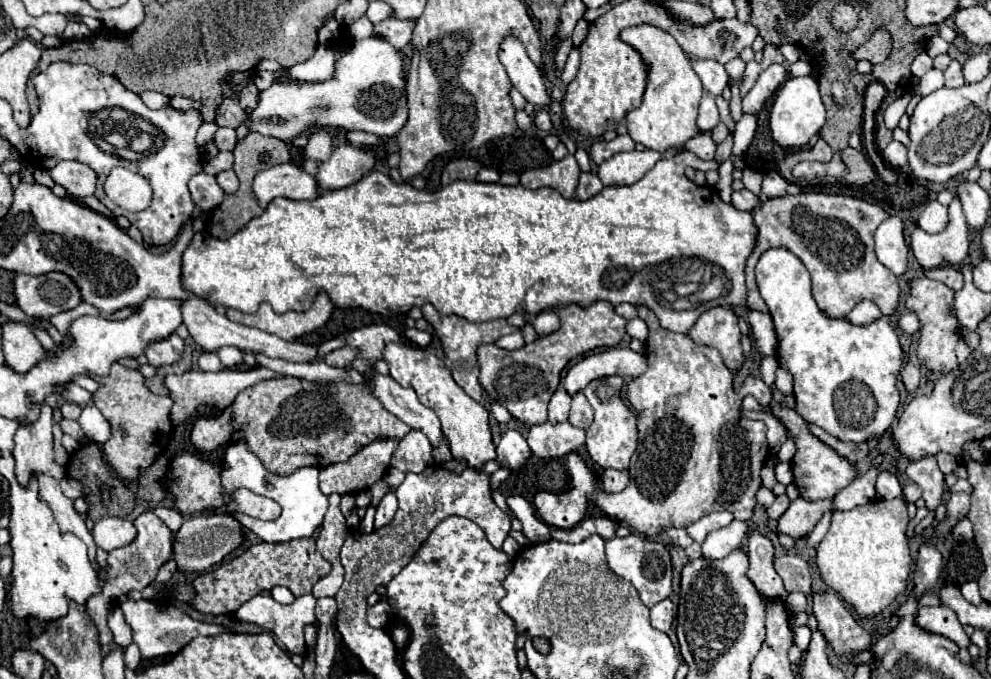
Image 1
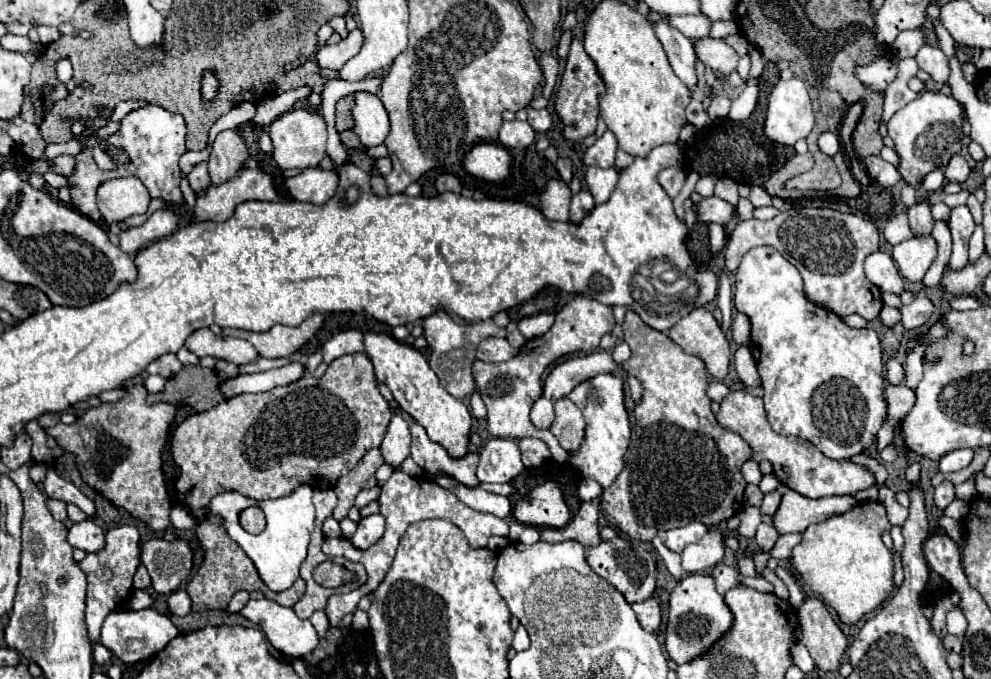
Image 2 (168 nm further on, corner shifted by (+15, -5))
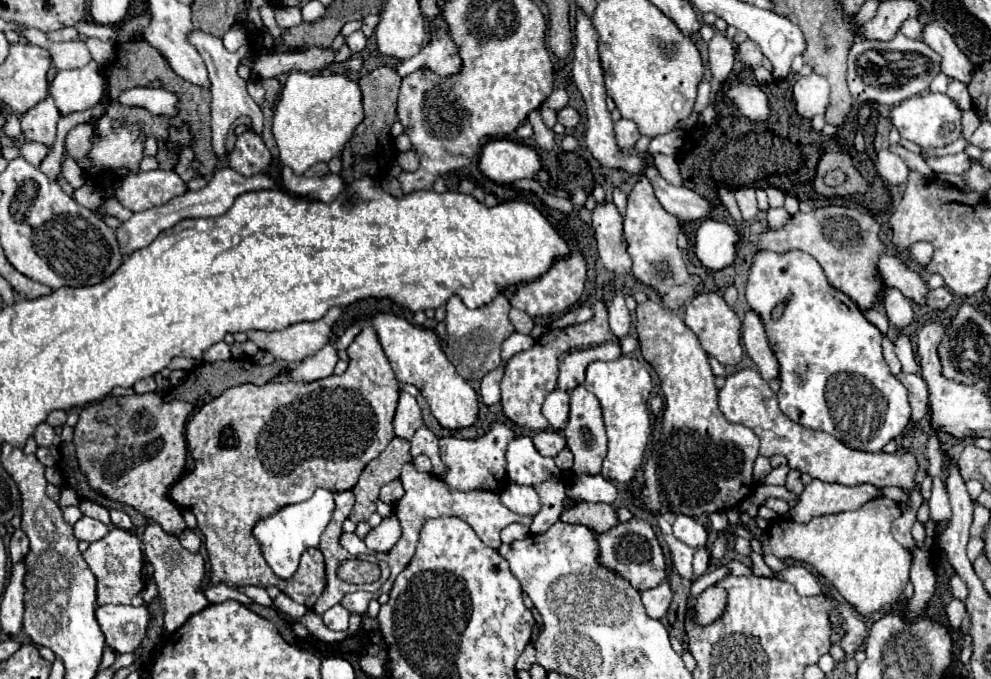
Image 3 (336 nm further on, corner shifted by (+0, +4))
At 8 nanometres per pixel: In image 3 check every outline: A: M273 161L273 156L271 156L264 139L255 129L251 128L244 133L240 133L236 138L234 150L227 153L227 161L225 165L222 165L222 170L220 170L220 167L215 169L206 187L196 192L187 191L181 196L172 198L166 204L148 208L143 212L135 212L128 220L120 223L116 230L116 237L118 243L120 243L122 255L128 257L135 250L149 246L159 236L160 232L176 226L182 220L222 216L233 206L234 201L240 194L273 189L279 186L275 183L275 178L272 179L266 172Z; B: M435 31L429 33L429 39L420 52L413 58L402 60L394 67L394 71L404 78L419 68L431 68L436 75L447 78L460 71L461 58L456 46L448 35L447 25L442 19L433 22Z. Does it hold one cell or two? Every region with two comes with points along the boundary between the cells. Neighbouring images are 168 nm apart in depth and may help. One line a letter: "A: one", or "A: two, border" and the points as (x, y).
A: two, border (224, 165), (235, 169), (241, 175), (251, 175), (259, 171), (265, 172)
B: one

